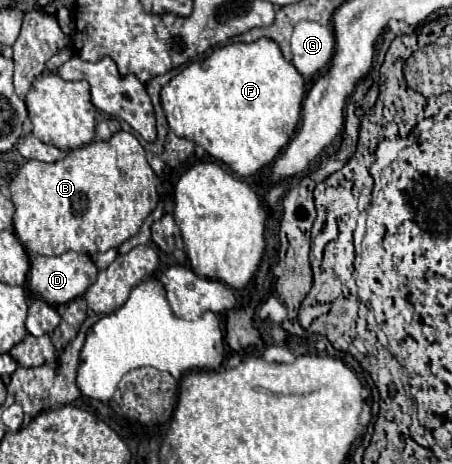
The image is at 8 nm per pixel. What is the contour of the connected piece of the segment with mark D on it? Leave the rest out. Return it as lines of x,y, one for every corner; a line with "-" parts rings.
68,251
56,257
34,255
30,263
30,291
34,291
34,295
42,297
50,305
70,303
72,299
84,295
84,291
96,281
96,275
98,275
98,269
90,259
90,255
82,255
76,251

